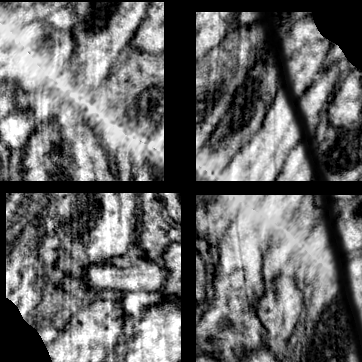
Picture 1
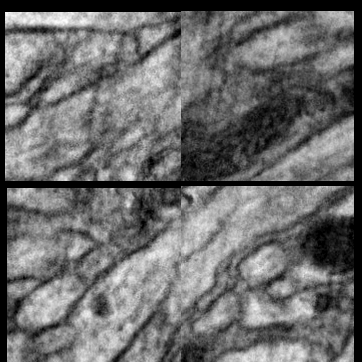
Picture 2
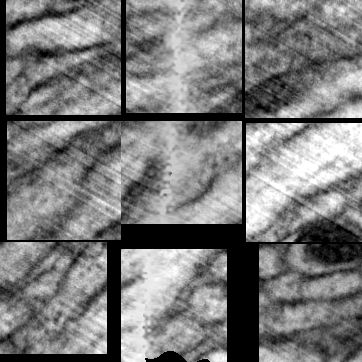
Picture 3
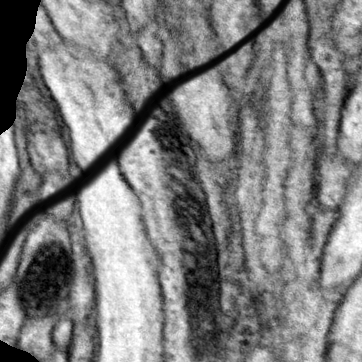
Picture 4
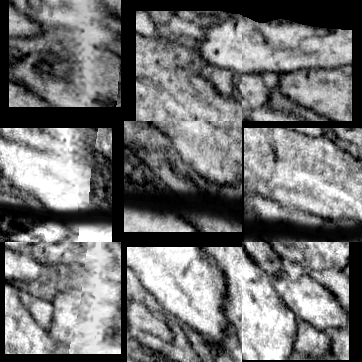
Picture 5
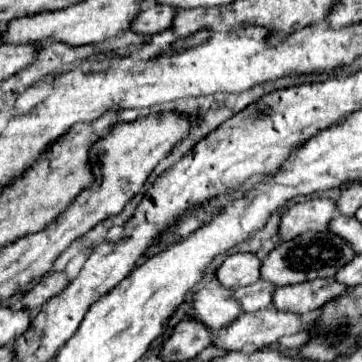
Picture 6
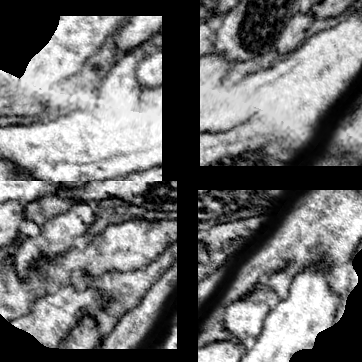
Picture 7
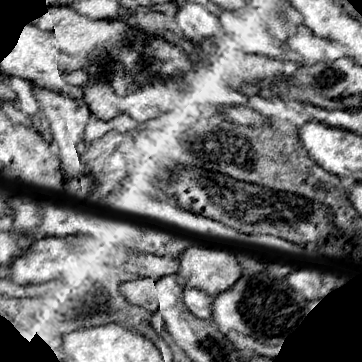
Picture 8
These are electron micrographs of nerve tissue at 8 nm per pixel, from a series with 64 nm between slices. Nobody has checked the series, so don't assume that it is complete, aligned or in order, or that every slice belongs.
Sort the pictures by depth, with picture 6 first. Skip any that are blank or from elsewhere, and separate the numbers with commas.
6, 3, 4, 7, 5, 2, 8, 1

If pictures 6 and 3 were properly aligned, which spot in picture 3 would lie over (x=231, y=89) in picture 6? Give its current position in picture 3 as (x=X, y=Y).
(x=235, y=72)

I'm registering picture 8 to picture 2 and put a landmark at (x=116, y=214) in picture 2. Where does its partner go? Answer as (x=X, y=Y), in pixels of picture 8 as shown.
(x=97, y=162)

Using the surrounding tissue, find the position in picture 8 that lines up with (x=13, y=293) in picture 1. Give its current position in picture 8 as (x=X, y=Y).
(x=32, y=61)

